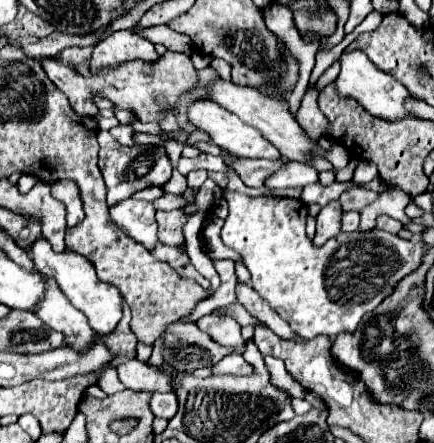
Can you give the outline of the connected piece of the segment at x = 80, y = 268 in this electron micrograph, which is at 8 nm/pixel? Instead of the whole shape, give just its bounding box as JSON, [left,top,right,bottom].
[28,236,122,334]

